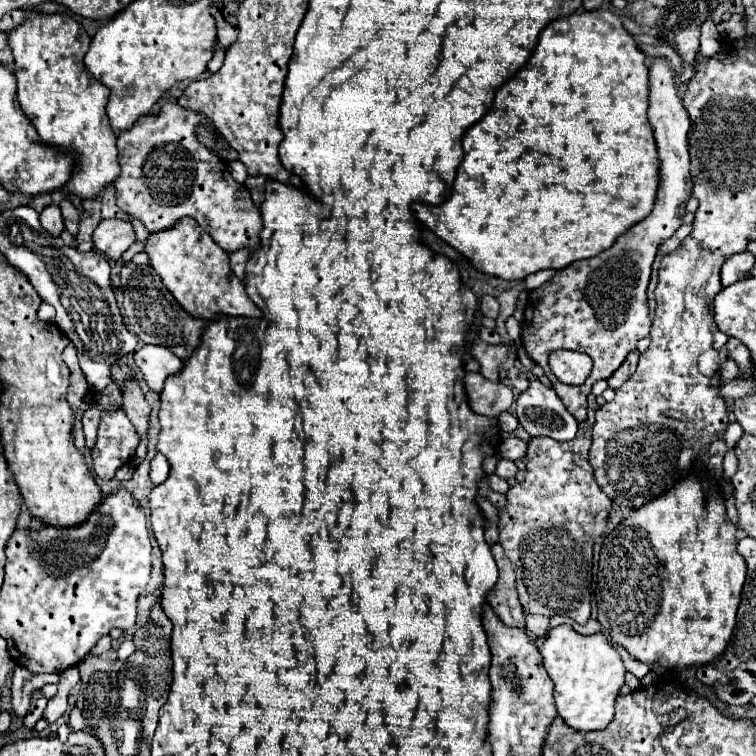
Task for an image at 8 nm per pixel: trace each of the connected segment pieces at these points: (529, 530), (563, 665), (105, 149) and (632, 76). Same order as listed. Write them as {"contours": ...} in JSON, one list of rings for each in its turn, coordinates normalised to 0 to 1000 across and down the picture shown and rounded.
{"contours":[[[[778,522],[778,554],[765,562],[765,573],[757,583],[701,581],[698,599],[693,602],[696,626],[690,639],[675,642],[669,652],[669,671],[659,676],[661,718],[677,742],[683,755],[683,779],[688,800],[701,813],[746,813],[772,827],[780,819],[780,769],[783,769],[783,721],[788,710],[802,700],[802,687],[810,673],[810,663],[788,642],[783,618],[778,612],[778,597],[783,586],[783,562],[788,546],[788,525]]],[[[738,827],[725,835],[720,848],[714,851],[714,864],[720,872],[720,885],[725,888],[728,898],[733,901],[733,927],[735,927],[735,943],[746,951],[746,956],[762,967],[791,967],[799,964],[810,948],[812,948],[812,927],[817,922],[820,909],[825,906],[825,877],[812,861],[796,837],[788,840],[767,840],[754,827]]],[[[42,17],[26,33],[16,36],[11,60],[19,70],[26,142],[48,168],[53,184],[103,202],[103,224],[87,250],[108,263],[130,258],[159,231],[159,218],[153,213],[153,173],[146,168],[140,152],[146,118],[130,110],[111,89],[111,73],[119,60],[114,38],[87,17]]],[[[765,12],[754,22],[728,30],[717,41],[712,60],[704,75],[698,78],[698,83],[685,94],[685,99],[680,99],[664,118],[656,120],[653,134],[664,134],[664,139],[653,136],[653,144],[648,144],[640,152],[640,157],[635,157],[627,168],[619,171],[616,192],[614,192],[614,213],[606,221],[606,231],[598,245],[598,258],[582,271],[566,274],[566,269],[545,269],[548,287],[556,295],[561,295],[566,303],[571,303],[585,319],[598,324],[608,337],[614,337],[630,358],[661,366],[667,372],[685,372],[717,356],[738,358],[738,356],[751,353],[759,345],[786,340],[794,332],[804,329],[817,311],[831,306],[836,298],[849,292],[862,279],[868,253],[870,253],[868,187],[865,187],[862,168],[854,155],[857,91],[854,91],[852,78],[854,78],[852,70],[841,62],[836,46],[825,38],[820,22],[815,22],[807,15]]]]}

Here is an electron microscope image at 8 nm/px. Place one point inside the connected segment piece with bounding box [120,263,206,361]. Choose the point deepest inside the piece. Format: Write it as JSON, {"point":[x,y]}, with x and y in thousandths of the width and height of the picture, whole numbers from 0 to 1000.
{"point":[198,413]}

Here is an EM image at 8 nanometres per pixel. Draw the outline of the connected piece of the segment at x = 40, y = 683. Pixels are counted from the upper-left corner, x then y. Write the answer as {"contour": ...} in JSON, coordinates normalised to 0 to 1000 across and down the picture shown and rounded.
{"contour":[[[21,882],[16,893],[16,943],[21,948],[32,948],[40,935],[40,922],[42,914],[63,906],[63,903],[77,903],[77,893],[42,893],[34,882]]]}

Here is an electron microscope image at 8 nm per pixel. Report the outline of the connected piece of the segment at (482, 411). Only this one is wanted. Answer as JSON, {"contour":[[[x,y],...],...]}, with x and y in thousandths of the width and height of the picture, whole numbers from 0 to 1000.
{"contour":[[[616,493],[614,496],[614,512],[616,512],[622,541],[632,549],[659,552],[680,530],[677,515],[672,509],[651,507],[632,493]]]}

